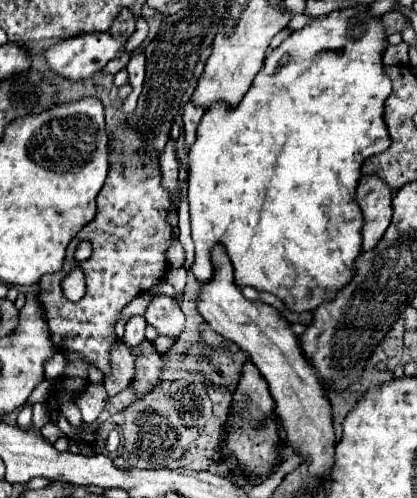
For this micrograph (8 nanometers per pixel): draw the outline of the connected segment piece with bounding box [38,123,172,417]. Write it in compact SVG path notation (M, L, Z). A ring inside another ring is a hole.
M122 123L116 131L114 131L114 141L108 143L108 161L110 161L110 171L106 177L106 183L102 187L102 191L98 193L98 213L92 219L92 223L88 223L86 227L82 227L80 232L72 239L72 243L68 245L66 251L66 261L64 267L52 275L44 275L38 285L38 299L40 305L44 307L44 315L46 315L46 323L50 329L50 337L52 337L52 345L56 347L58 353L62 353L66 357L66 369L60 377L60 381L56 381L50 389L50 397L48 397L48 411L52 417L56 417L58 409L62 403L76 399L76 395L80 395L86 385L88 385L88 365L94 365L96 369L100 369L104 375L110 375L110 347L112 343L118 341L118 335L114 331L116 321L120 319L122 309L138 295L146 293L152 289L152 285L156 285L158 279L162 279L168 271L168 261L166 261L166 251L172 245L172 235L170 235L170 223L168 223L168 211L170 211L170 193L162 187L162 175L160 175L160 159L156 157L156 153L144 143L144 137L132 129L130 125ZM87 241L92 245L92 255L80 263L84 275L86 275L86 295L78 301L72 303L64 297L62 289L60 289L60 281L78 265L74 259L74 251L78 247L78 243Z

